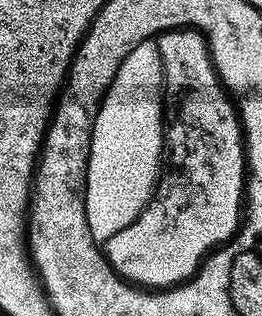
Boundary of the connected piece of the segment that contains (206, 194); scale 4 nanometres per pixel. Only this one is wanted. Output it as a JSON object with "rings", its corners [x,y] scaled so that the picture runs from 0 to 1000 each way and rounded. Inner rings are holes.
{"rings":[[[656,108],[611,142],[622,190],[618,389],[630,535],[615,541],[573,639],[481,722],[397,775],[405,820],[454,873],[531,911],[630,918],[710,892],[771,839],[771,820],[908,737],[931,687],[939,481],[924,380],[889,310],[836,247],[786,120]]]}

